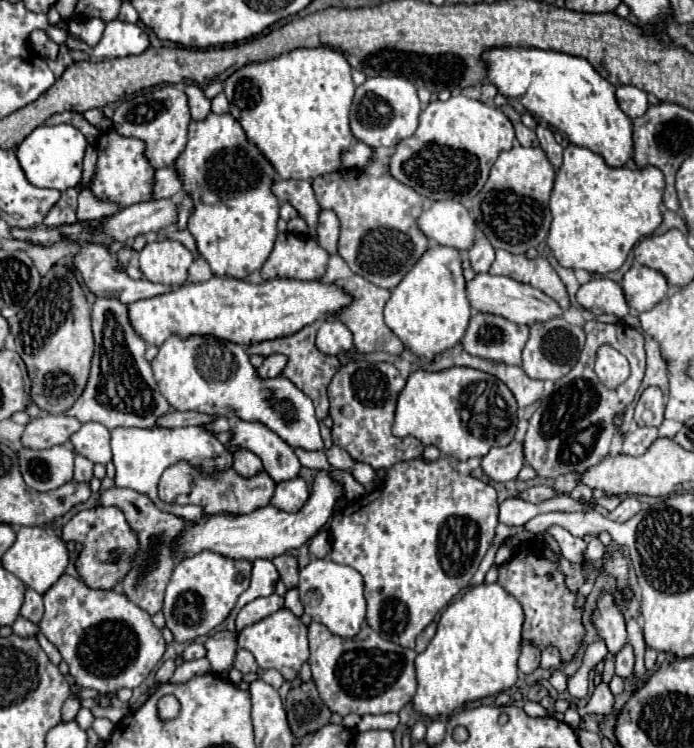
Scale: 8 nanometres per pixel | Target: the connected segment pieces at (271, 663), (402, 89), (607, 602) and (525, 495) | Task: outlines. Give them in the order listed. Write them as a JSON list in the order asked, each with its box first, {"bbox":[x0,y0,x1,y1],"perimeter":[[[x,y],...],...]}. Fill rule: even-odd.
[{"bbox":[238,608,308,680],"perimeter":[[[282,608],[242,630],[238,636],[238,648],[250,650],[260,668],[274,668],[286,680],[292,680],[300,672],[300,666],[308,660],[308,630],[300,622],[300,618],[290,614],[290,610]]]},{"bbox":[350,76,420,148],"perimeter":[[[374,76],[368,78],[362,86],[356,88],[352,110],[350,110],[350,128],[352,134],[366,142],[372,148],[378,146],[394,146],[402,138],[408,138],[418,128],[418,116],[420,116],[420,100],[416,86],[398,76]]]},{"bbox":[594,594,626,654],"perimeter":[[[600,594],[598,610],[594,614],[594,624],[600,632],[600,638],[606,642],[610,654],[618,654],[626,644],[626,626],[620,608],[616,606],[614,594]]]},{"bbox":[518,486,560,504],"perimeter":[[[532,486],[528,490],[524,490],[522,494],[518,494],[522,500],[528,500],[532,504],[538,504],[538,502],[544,502],[546,498],[554,498],[554,496],[560,496],[560,492],[556,488],[550,488],[550,486]]]}]

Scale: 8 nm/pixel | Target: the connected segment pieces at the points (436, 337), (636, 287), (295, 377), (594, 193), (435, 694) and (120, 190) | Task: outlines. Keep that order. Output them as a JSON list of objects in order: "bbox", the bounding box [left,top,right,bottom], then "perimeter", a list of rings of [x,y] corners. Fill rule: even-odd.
[{"bbox":[384,246,470,358],"perimeter":[[[430,246],[420,262],[392,290],[392,296],[384,306],[386,326],[404,342],[406,350],[418,358],[438,358],[446,350],[454,348],[466,332],[470,304],[466,302],[464,284],[460,252],[446,246]]]},{"bbox":[622,266,670,312],"perimeter":[[[642,266],[642,268],[630,268],[624,274],[622,288],[628,304],[636,312],[646,312],[668,296],[670,284],[658,270]]]},{"bbox":[250,324,340,422],"perimeter":[[[308,324],[304,326],[302,330],[290,334],[290,336],[284,336],[284,338],[274,338],[274,340],[264,340],[260,344],[254,344],[250,346],[250,354],[262,354],[262,356],[270,356],[270,354],[286,354],[288,356],[288,364],[286,364],[286,370],[282,372],[284,376],[288,376],[312,402],[314,402],[314,408],[316,408],[316,418],[322,422],[326,416],[328,416],[328,396],[326,396],[326,386],[330,384],[330,378],[336,374],[340,362],[338,358],[334,356],[326,356],[322,354],[316,344],[316,326],[314,324]]]},{"bbox":[548,144,664,274],"perimeter":[[[570,144],[564,150],[564,164],[556,172],[550,198],[554,220],[548,234],[548,246],[566,268],[582,268],[594,274],[618,270],[632,246],[662,224],[662,194],[664,174],[656,166],[612,168],[602,156]]]},{"bbox":[414,584,524,718],"perimeter":[[[480,584],[454,600],[440,616],[438,628],[424,652],[416,656],[414,712],[438,718],[462,708],[466,702],[494,696],[518,680],[518,656],[524,612],[520,602],[500,584]]]},{"bbox":[80,128,154,208],"perimeter":[[[114,128],[102,132],[96,142],[98,162],[96,162],[94,176],[90,178],[88,184],[84,184],[80,188],[88,188],[96,200],[114,202],[120,208],[128,208],[132,204],[150,200],[152,188],[154,188],[154,168],[148,162],[144,150],[146,150],[146,144],[138,138],[120,136]]]}]

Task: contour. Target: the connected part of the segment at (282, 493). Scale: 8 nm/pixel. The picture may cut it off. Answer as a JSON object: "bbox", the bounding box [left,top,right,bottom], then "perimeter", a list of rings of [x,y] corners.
{"bbox":[270,478,310,512],"perimeter":[[[294,478],[294,480],[286,480],[286,482],[280,482],[276,486],[276,492],[270,500],[272,506],[284,510],[284,512],[298,512],[304,502],[308,500],[310,492],[308,492],[308,486],[302,478]]]}

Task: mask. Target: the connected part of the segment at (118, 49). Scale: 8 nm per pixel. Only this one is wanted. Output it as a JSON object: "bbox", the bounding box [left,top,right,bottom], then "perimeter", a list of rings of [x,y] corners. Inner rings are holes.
{"bbox":[92,20,150,58],"perimeter":[[[112,20],[106,24],[102,40],[92,48],[92,56],[96,58],[132,56],[142,54],[148,46],[150,46],[148,34],[142,26]]]}

